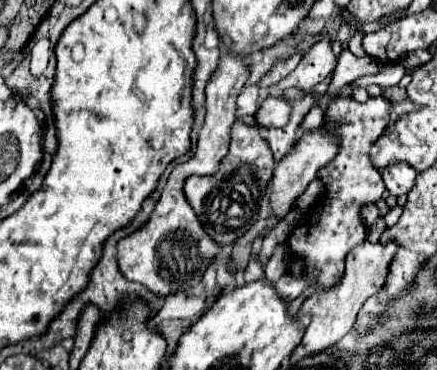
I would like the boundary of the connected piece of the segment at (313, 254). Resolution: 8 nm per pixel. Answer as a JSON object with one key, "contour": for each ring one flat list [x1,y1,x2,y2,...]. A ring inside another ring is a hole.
{"contour":[[341,95,329,101,323,125,331,127,331,135,339,137,339,151,331,163,319,169,317,177,325,183,325,193,319,197,317,207,297,221,287,239,291,257,303,259,303,275,291,277,285,273,275,283,275,291,285,303,295,301,309,283,317,285,319,289,337,287,343,279,345,257,353,251,355,245,361,245,367,239,367,227,359,217,359,211,363,205,381,199,385,191,381,173,375,171,375,167,371,167,369,149,383,135,389,123,389,115,391,103,383,95,369,97,365,103]]}

